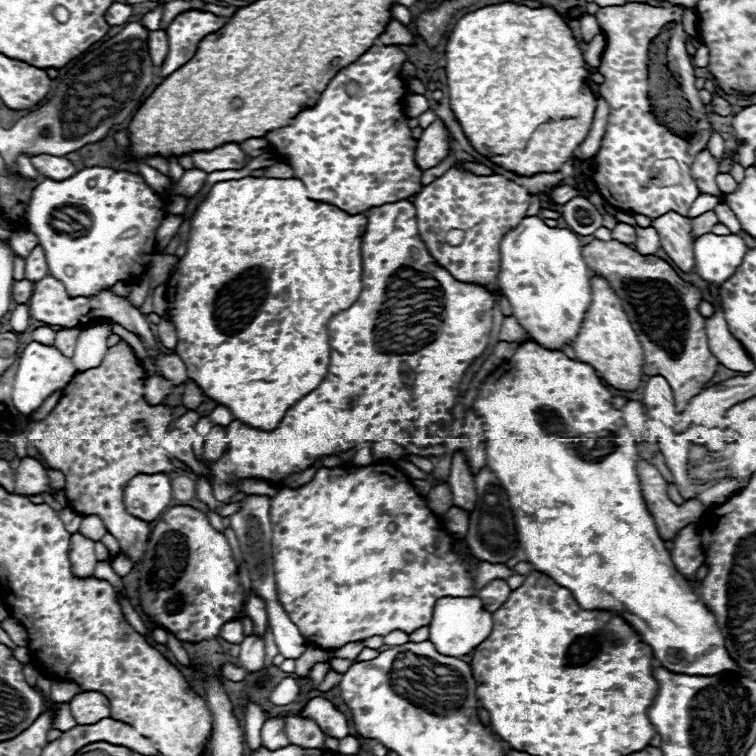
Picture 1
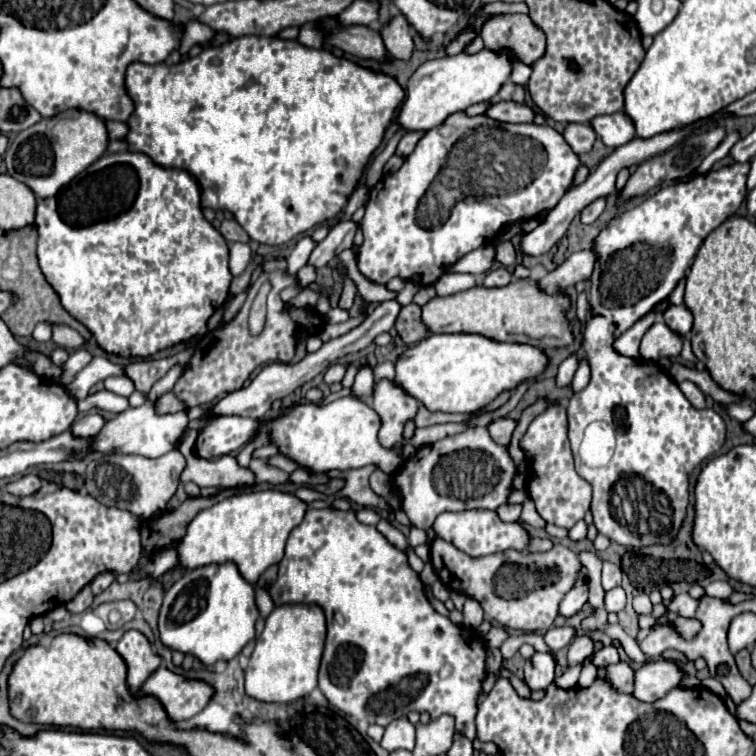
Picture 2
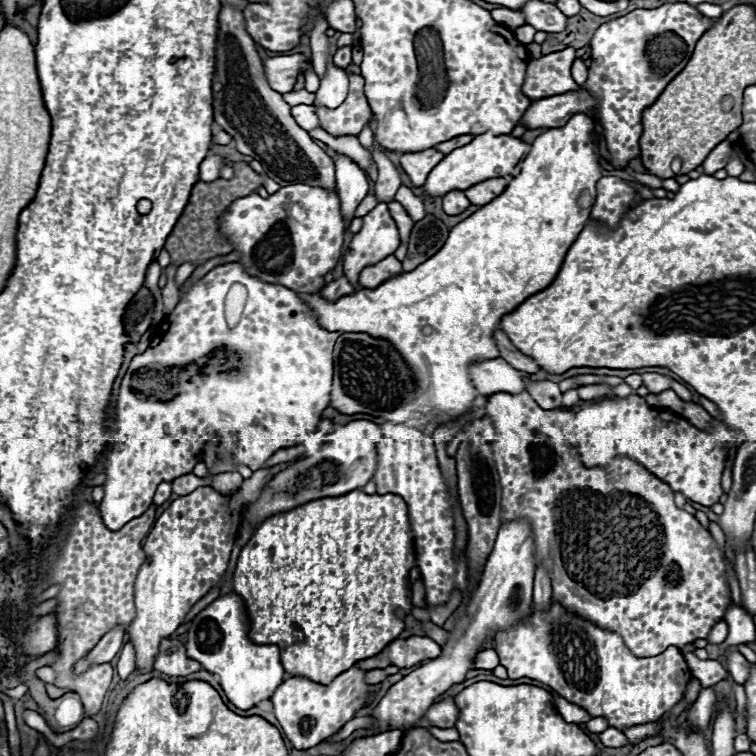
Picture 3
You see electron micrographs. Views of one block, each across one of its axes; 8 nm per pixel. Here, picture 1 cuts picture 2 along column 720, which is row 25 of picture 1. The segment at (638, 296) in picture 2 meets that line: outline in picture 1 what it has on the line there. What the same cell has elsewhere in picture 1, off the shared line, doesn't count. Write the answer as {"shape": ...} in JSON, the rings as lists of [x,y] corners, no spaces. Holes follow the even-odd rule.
{"shape":[[[188,10],[178,14],[166,28],[168,54],[164,64],[160,66],[160,76],[168,78],[174,70],[184,66],[196,54],[198,42],[204,36],[220,30],[224,24],[224,16],[216,16],[204,10]]]}

